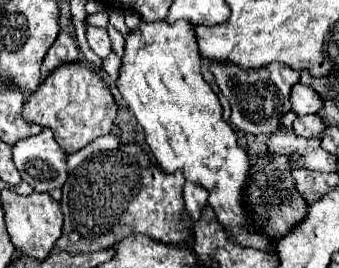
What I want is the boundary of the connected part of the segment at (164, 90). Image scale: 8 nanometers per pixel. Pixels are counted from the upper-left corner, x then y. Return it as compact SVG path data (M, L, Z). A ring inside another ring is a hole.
M142 22L126 36L126 54L116 86L144 128L158 166L166 174L180 170L188 182L208 190L210 206L232 242L266 252L274 238L256 230L244 202L246 184L250 182L248 154L238 146L236 132L222 118L220 100L202 78L200 66L196 38L188 22Z

